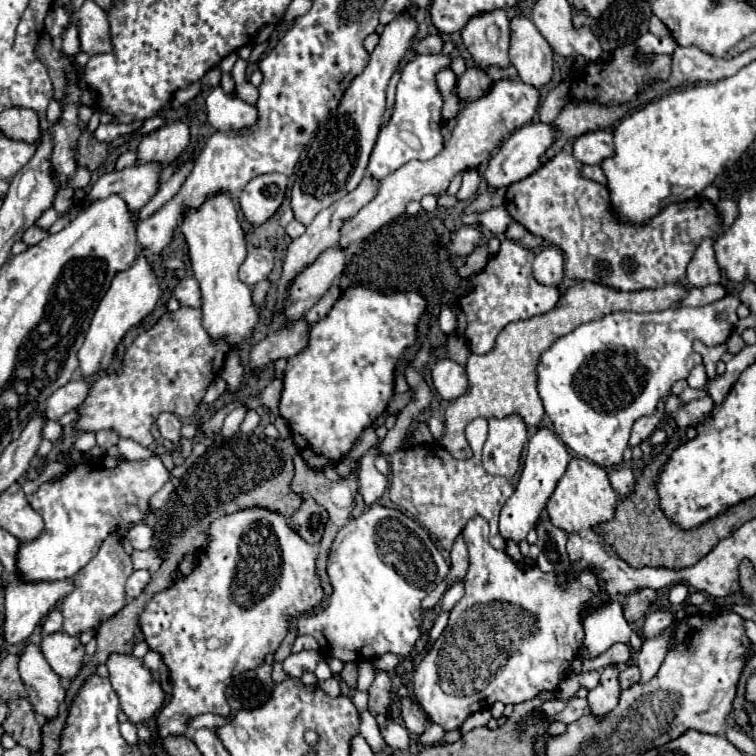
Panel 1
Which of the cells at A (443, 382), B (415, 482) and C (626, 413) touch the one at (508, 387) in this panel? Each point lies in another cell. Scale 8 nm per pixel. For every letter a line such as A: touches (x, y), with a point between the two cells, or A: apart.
A: touches (466, 389)
B: touches (466, 439)
C: touches (574, 330)

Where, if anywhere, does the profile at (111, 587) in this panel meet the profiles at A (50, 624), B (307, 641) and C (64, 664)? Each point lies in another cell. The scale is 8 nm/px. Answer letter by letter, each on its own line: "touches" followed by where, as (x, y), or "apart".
A: touches (63, 618)
B: apart
C: touches (70, 634)

